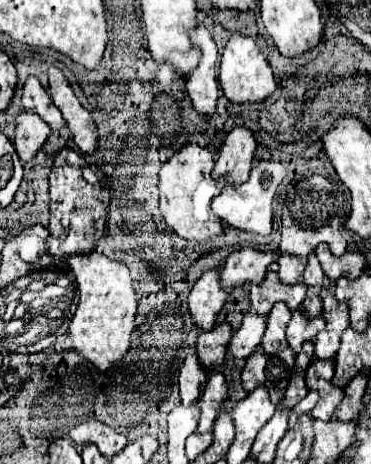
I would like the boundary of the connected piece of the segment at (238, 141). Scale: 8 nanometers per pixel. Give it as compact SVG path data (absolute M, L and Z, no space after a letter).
M234 127L226 139L224 145L218 151L216 167L212 169L212 177L226 177L230 183L244 183L250 175L252 159L256 151L256 137L246 127Z

